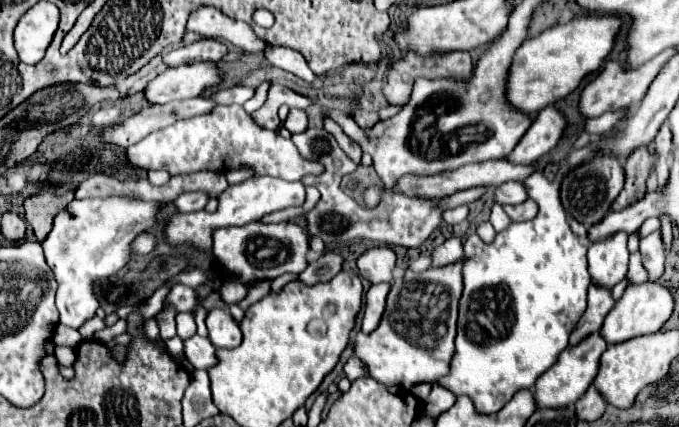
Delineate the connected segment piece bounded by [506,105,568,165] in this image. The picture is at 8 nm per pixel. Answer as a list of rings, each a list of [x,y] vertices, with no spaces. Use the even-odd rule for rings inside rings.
[[[548,105],[548,109],[542,109],[536,115],[532,127],[526,131],[526,135],[520,139],[516,149],[506,159],[522,165],[534,163],[536,159],[540,159],[544,153],[552,151],[560,143],[566,125],[568,123],[564,115],[558,111],[558,107]]]

